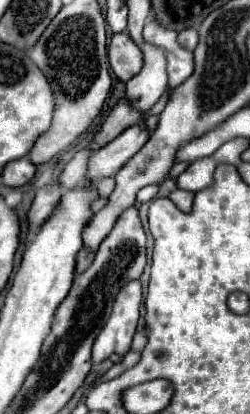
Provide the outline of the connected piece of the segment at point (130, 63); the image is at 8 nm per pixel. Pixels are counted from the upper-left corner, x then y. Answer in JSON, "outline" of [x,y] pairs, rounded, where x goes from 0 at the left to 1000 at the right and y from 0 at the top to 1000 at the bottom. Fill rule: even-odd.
{"outline":[[[504,75],[464,80],[448,89],[440,114],[432,114],[432,143],[440,143],[448,171],[496,200],[512,191],[528,191],[576,157],[560,114],[520,94],[520,85]]]}

